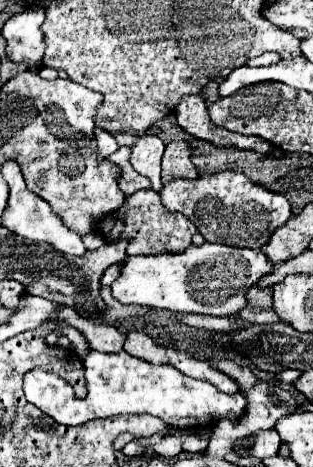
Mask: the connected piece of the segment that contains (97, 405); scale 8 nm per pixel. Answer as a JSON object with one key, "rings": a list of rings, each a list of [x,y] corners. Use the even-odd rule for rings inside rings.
{"rings":[[[124,349],[120,353],[90,351],[83,359],[83,367],[88,391],[84,399],[74,397],[74,389],[66,379],[40,367],[30,369],[24,375],[24,395],[28,403],[36,405],[56,423],[68,427],[120,413],[148,413],[160,417],[170,427],[196,429],[214,425],[220,419],[236,423],[246,413],[246,397],[242,393],[226,395],[206,381],[182,375],[172,365],[150,365],[142,359],[128,355]]]}

